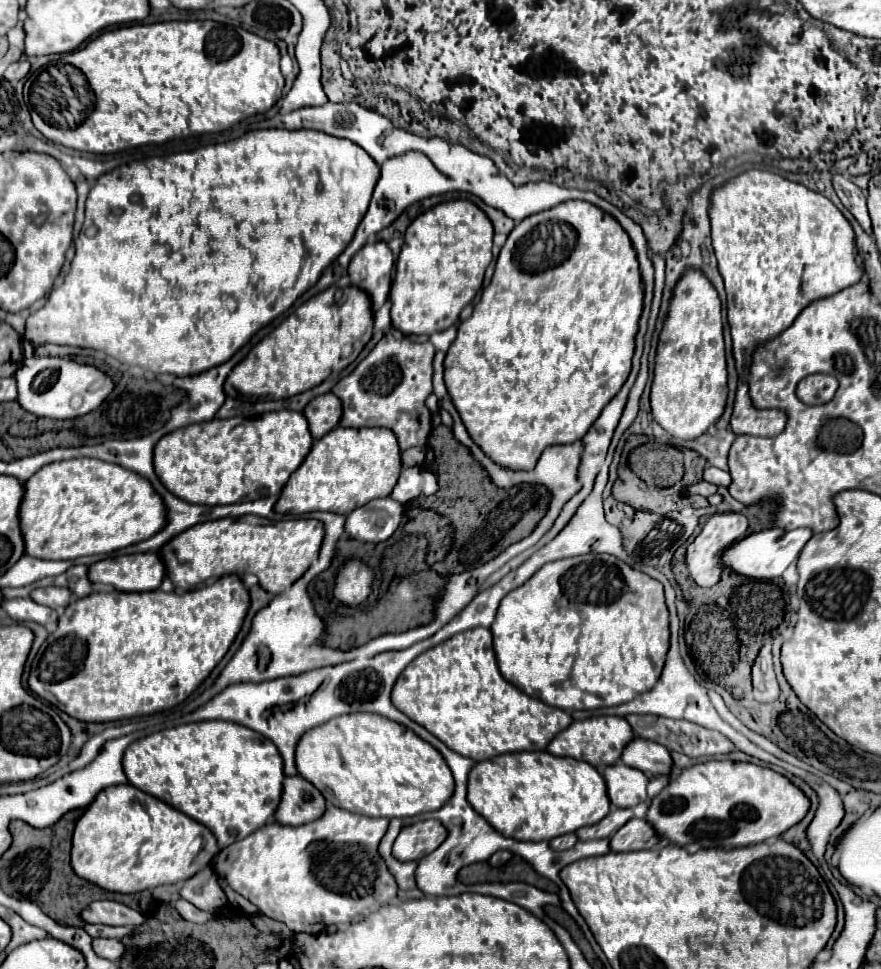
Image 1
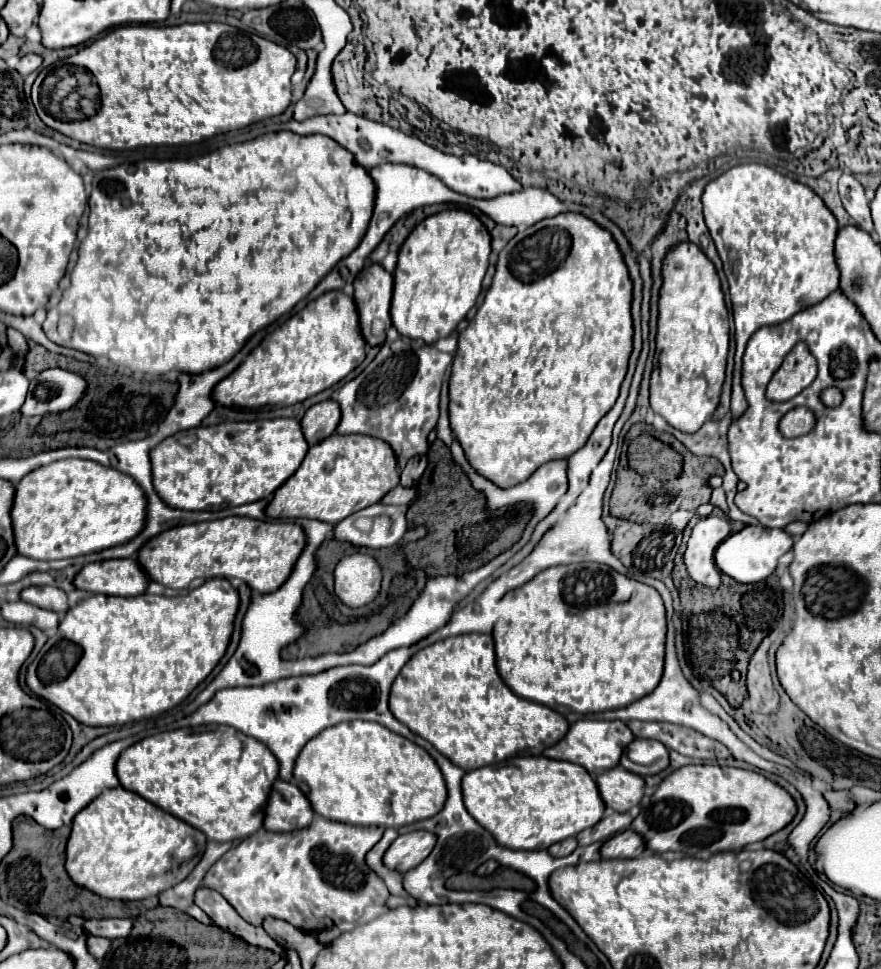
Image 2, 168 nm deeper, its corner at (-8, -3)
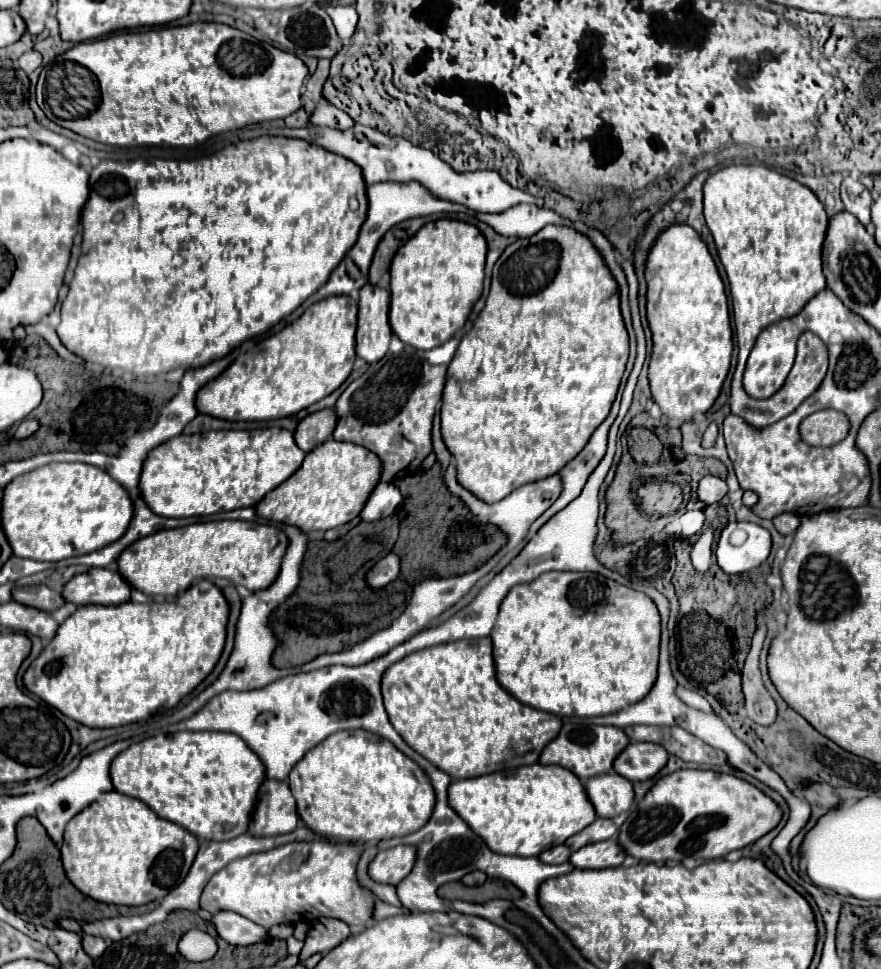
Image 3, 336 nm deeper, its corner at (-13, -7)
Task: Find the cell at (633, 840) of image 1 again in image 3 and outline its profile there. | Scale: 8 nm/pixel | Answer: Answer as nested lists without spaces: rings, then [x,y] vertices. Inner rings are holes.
[[[605,839],[599,843],[585,845],[571,853],[569,863],[575,869],[605,869],[605,867],[617,867],[625,859],[623,849],[615,839]]]

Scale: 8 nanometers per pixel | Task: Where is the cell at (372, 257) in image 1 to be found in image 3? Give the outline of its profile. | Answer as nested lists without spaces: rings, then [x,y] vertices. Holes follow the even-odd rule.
[[[367,283],[359,299],[357,357],[367,363],[377,363],[387,353],[389,341],[389,293]]]

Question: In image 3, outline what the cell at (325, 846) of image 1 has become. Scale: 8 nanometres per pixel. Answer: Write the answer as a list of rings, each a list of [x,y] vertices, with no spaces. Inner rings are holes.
[[[303,841],[235,859],[211,877],[203,889],[201,907],[211,915],[233,911],[265,929],[279,923],[315,921],[319,917],[335,917],[347,925],[369,925],[375,897],[359,889],[355,881],[355,861],[359,861],[361,851],[363,845]]]

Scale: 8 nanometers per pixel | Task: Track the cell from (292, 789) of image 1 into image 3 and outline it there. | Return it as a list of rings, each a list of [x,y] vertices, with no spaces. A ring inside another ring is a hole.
[[[265,779],[257,793],[257,803],[249,821],[249,833],[255,837],[283,835],[297,827],[295,799],[285,781]]]

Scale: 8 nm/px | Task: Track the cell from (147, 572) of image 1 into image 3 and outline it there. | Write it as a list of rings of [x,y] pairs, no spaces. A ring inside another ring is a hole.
[[[89,569],[65,583],[61,597],[75,605],[121,605],[129,601],[131,587],[113,569]]]

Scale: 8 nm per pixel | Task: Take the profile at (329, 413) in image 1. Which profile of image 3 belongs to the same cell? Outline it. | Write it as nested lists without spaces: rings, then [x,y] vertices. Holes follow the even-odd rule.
[[[321,409],[303,417],[293,433],[297,447],[309,453],[311,449],[325,443],[331,437],[335,425],[337,425],[335,409]]]

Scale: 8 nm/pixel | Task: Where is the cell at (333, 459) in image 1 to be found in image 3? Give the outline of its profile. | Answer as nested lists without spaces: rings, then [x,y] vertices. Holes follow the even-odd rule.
[[[325,441],[317,449],[305,455],[301,467],[283,481],[283,485],[271,489],[257,505],[255,513],[261,519],[279,521],[297,527],[303,533],[327,531],[345,525],[359,515],[371,489],[379,483],[379,457],[355,443]]]

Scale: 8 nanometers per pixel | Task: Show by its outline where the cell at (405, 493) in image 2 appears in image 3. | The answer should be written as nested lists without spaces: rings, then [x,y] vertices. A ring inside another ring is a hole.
[[[379,481],[375,485],[375,489],[371,491],[359,517],[361,517],[361,521],[379,521],[383,517],[389,517],[399,507],[401,501],[403,501],[401,491],[393,483]]]

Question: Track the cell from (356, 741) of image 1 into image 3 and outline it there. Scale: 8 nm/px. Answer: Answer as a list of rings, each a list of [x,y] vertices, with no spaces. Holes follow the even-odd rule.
[[[367,731],[333,733],[303,757],[289,773],[299,819],[317,835],[349,843],[403,837],[427,823],[435,793],[419,767],[383,737]]]

